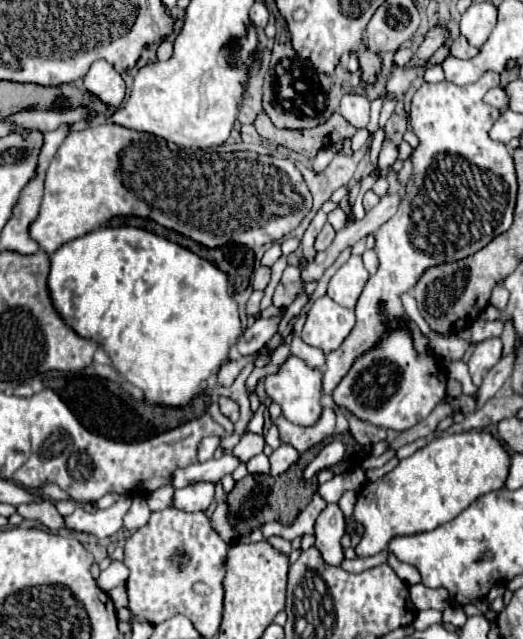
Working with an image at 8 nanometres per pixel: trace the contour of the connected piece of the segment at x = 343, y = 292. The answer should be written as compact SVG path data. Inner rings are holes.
M351 256L329 280L327 294L345 308L355 308L357 298L369 278L369 272L363 266L361 256Z

